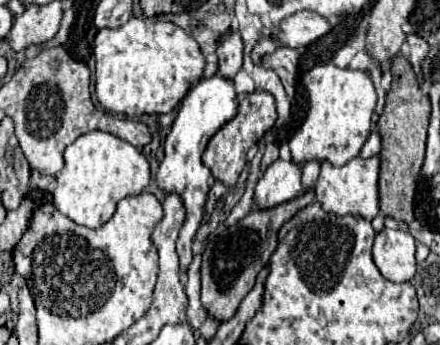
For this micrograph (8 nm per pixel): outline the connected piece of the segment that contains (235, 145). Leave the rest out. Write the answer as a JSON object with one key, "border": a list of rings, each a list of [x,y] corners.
{"border":[[[252,92],[252,94],[238,94],[238,112],[236,116],[226,122],[208,142],[202,162],[210,168],[212,176],[220,180],[224,186],[234,186],[240,172],[246,166],[246,152],[252,144],[256,144],[276,122],[276,102],[268,92]]]}

